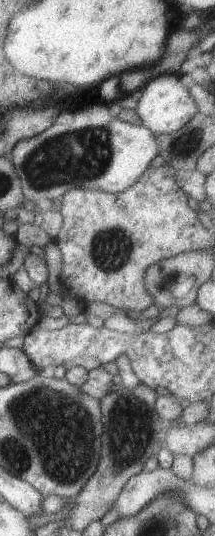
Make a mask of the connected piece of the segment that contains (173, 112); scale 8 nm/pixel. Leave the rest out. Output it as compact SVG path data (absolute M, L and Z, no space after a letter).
M179 74L160 75L149 80L142 87L142 96L138 100L135 111L139 116L139 124L149 128L154 135L166 134L181 128L196 112L199 112L186 86L180 83L179 78Z

